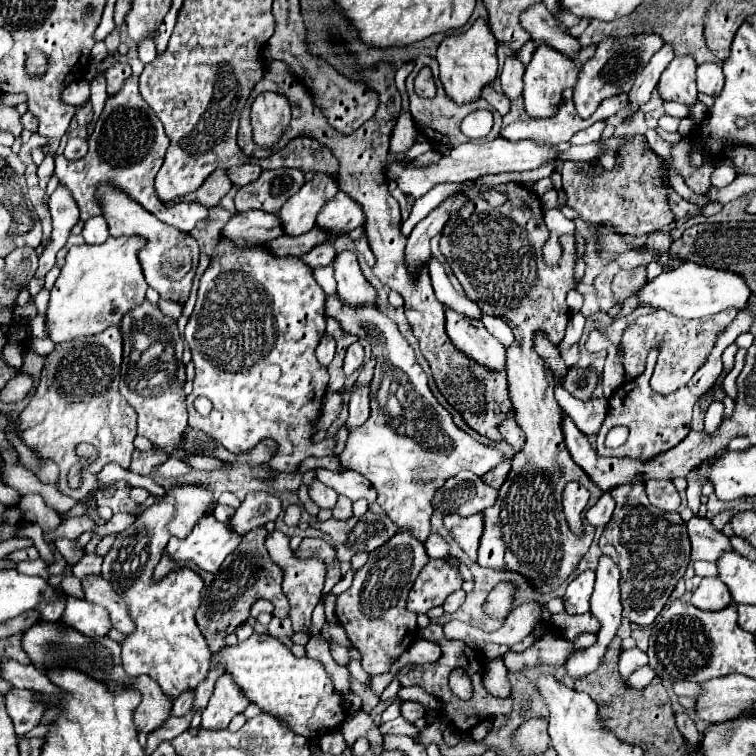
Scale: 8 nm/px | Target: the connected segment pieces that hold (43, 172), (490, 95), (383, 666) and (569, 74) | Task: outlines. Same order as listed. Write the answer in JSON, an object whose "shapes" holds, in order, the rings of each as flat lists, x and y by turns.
{"shapes":[[[45,154,45,158,42,163,38,166,38,177,39,177,39,186,43,189,47,187,47,183,54,175,54,158]],[[485,86,485,88,483,88,483,98,485,98,501,116,505,116,505,114,511,110,511,102,505,98,505,94,495,92,493,86]],[[399,530,385,546,373,550,369,554,369,560,367,564,355,572,355,578,353,578,353,584,349,586,347,592,339,594,337,596,337,618,339,618,339,624,347,630,347,636,351,640,351,644,359,650,361,654,361,666,363,670,369,674,369,676,377,676,377,674,383,674,391,668,391,664,413,644,413,640,417,638,417,614,409,612,405,608,405,600,407,600,407,594,409,594,409,588,413,586,417,574,421,572,421,568,429,562,429,556,425,552,425,546,415,540,409,532,405,530]],[[545,44,537,46,531,64,525,70,525,90,523,90,523,98,525,98,525,112,529,114,529,118,549,118,557,114,559,104,563,102,563,92,567,88,573,88,577,82,577,64,573,60,569,60,565,54,547,48]]]}

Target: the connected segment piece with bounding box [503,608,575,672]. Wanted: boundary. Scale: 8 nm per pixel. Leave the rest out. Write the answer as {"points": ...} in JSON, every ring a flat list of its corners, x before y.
{"points":[[543,608,543,622,537,624,537,628,533,630,533,634,539,638,529,650,515,654,515,652,507,652,503,656,503,662,507,664,507,668,511,672,521,672,525,668,533,668,539,664,547,664,547,666,563,666,569,655,575,651,575,647,569,640,565,640,559,632,555,632,549,624,549,612,547,608]]}

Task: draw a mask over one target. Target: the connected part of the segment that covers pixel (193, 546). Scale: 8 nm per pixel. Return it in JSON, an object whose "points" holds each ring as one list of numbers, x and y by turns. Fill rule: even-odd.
{"points":[[205,516,185,538,171,538,167,544,167,554,175,562,193,562,205,572,217,572,221,562,237,548,243,536,237,536,227,524,215,520,215,516]]}

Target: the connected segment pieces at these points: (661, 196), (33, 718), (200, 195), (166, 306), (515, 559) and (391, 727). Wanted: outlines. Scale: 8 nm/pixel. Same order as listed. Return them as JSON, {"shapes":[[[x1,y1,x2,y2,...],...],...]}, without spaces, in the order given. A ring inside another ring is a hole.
{"shapes":[[[635,134,623,138,617,146,617,158,621,158,621,168,605,170,603,166,599,166,593,172,583,174,571,166,563,166,561,176,563,192,567,194,567,206,573,208,591,226,613,224,613,228,617,228,617,234,643,236,655,230,663,230,675,220,667,202,669,180,663,182,663,170,675,168,683,176,683,180,689,180,689,188,699,194,707,194,711,188,709,176,715,170,713,164,707,162,707,172,705,168,693,168,689,164,689,148,693,148,693,144,689,144,689,138,683,138,671,144,671,160,663,160,649,148,649,142,643,134]],[[11,690,5,694,7,712,15,724,15,734,23,738,29,730,33,730,41,716,45,714,45,708,37,698,33,698,31,690]],[[217,170,217,172,211,172,209,178,205,180,205,184,201,184,195,192,191,192,189,196,179,196,177,200,173,200,169,204,179,204,179,202,189,200,189,202,199,202,199,204,203,204,207,208,213,208,229,192,229,188,231,188,229,178,225,176,223,170]],[[159,300,159,308,161,308,161,312,165,314,165,316,171,316,171,318,179,318,181,316,181,312,183,312,183,304,173,304,173,302,169,302,169,300]],[[509,182,509,184,499,184,495,186,499,192,505,192,509,196,509,202,491,208,485,200,479,196,479,186,465,186,459,190,459,194,469,196,469,204,461,208,461,212,453,212,449,218,449,224,445,224,439,240,439,250,445,256,447,264,451,266,453,274,461,282,465,294,479,304,479,308,491,316,497,316,507,322,507,326,513,330,515,342,507,346,507,376,509,376,509,392,511,392,511,402,517,412,517,424,521,424,527,442,525,448,513,456,513,468,505,480,505,484,499,490,499,498,495,506,487,508,483,512,485,516,485,530,479,546,479,564,493,568,493,570,509,570,523,574,529,584,539,590,541,594,557,590,561,584,567,582,571,572,577,570,581,558,587,554,595,528,591,524,585,524,585,536,577,538,563,516,561,510,561,490,569,482,579,482,591,492,589,506,593,506,599,496,603,494,591,480,589,476,571,460,569,450,565,448,565,440,561,436,561,416,563,410,557,404,553,396,553,388,557,386,557,376,553,376,553,370,543,364,543,358,535,352,533,348,533,336,541,328,553,344,559,344,565,336,565,328,569,322,569,306,565,304,565,296,569,290,575,288,575,260,577,260,577,248,575,248,575,234,565,234,559,238,563,256,555,268,549,268,543,260,543,244,549,240,549,230,543,222,543,204,541,198,533,192,527,190,525,184],[559,462,559,470,555,470,555,464]],[[403,716,387,722,387,724,385,724,385,732,391,732,391,734,407,734,407,736,411,736,411,738,417,736,417,728,415,728,413,724,409,724]]]}

